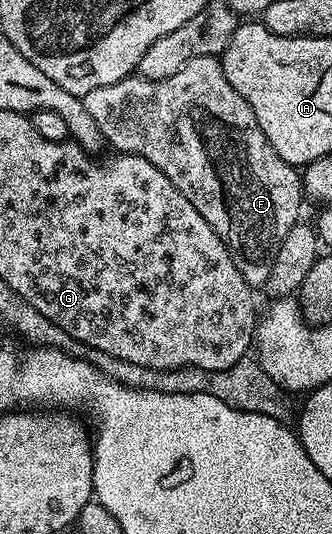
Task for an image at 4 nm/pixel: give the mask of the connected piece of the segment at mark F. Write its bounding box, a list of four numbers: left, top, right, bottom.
[83,56,303,288]

